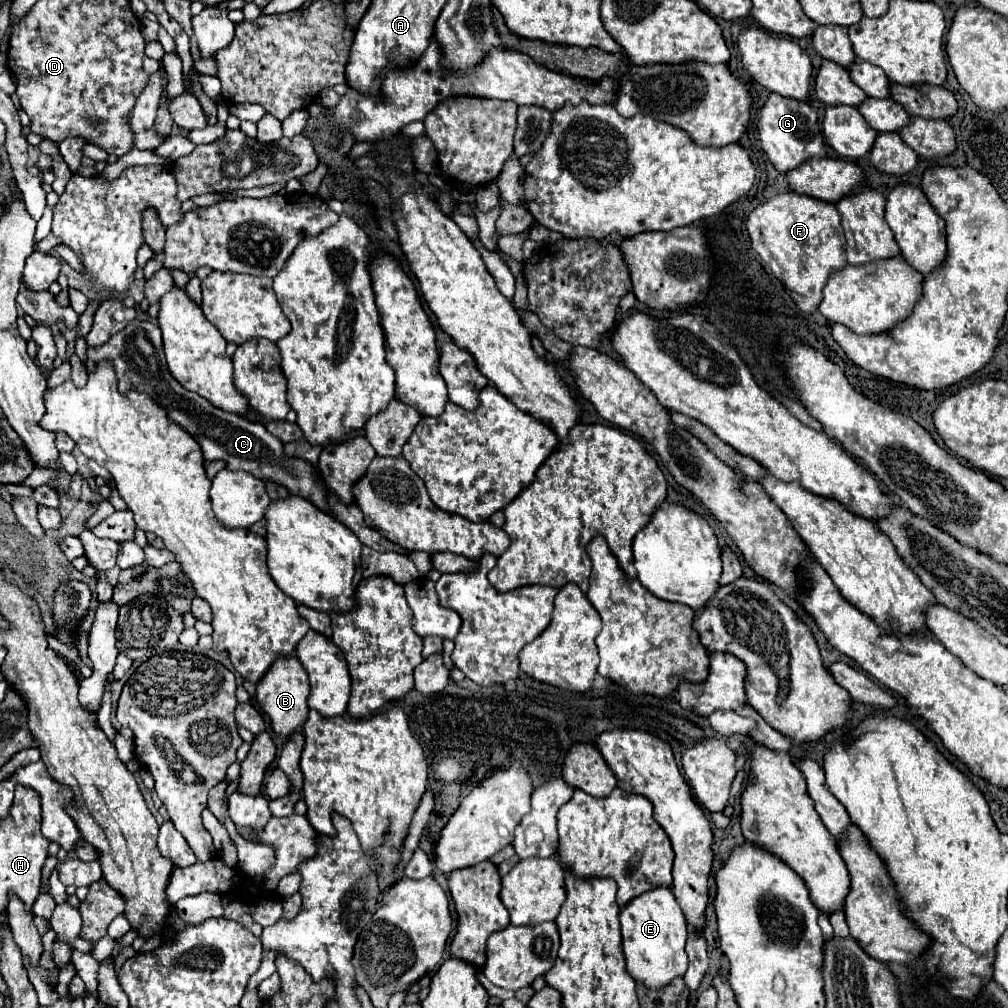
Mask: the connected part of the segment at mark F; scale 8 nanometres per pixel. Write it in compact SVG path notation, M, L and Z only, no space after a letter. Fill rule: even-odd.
M785 192L757 206L747 218L747 232L753 250L771 266L773 274L785 284L787 294L803 312L815 312L821 302L823 286L835 270L847 266L845 234L841 214L835 204L811 196Z

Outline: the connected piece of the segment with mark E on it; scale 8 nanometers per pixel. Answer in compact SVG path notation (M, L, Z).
M655 888L631 900L619 914L621 934L623 934L623 954L627 972L635 982L651 990L661 990L669 986L677 976L687 970L687 924L681 914L679 904L669 888Z

